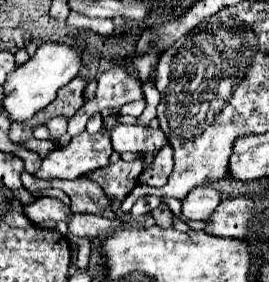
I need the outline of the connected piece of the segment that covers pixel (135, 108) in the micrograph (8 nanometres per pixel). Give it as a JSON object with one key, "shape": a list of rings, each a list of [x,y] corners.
{"shape":[[[141,98],[138,101],[127,103],[120,108],[120,114],[139,117],[145,109],[145,99]]]}

